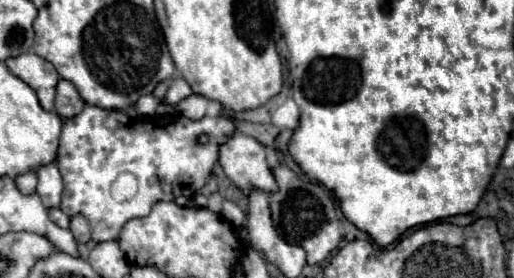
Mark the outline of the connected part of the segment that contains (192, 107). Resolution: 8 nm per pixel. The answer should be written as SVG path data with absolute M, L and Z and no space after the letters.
M189 95L185 101L181 101L177 105L177 111L189 119L201 119L205 115L205 109L207 109L207 99L201 97L201 95Z

